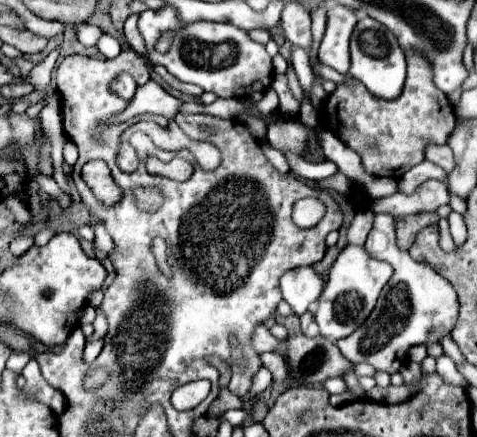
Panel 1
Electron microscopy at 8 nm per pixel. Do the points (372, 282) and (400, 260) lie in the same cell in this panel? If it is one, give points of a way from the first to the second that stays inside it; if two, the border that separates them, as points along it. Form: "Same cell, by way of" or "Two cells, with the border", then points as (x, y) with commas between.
Two cells, with the border (366, 321), (372, 314), (382, 289), (390, 280), (390, 277), (392, 277), (393, 267), (387, 261), (382, 261), (370, 255), (366, 248), (363, 247)

